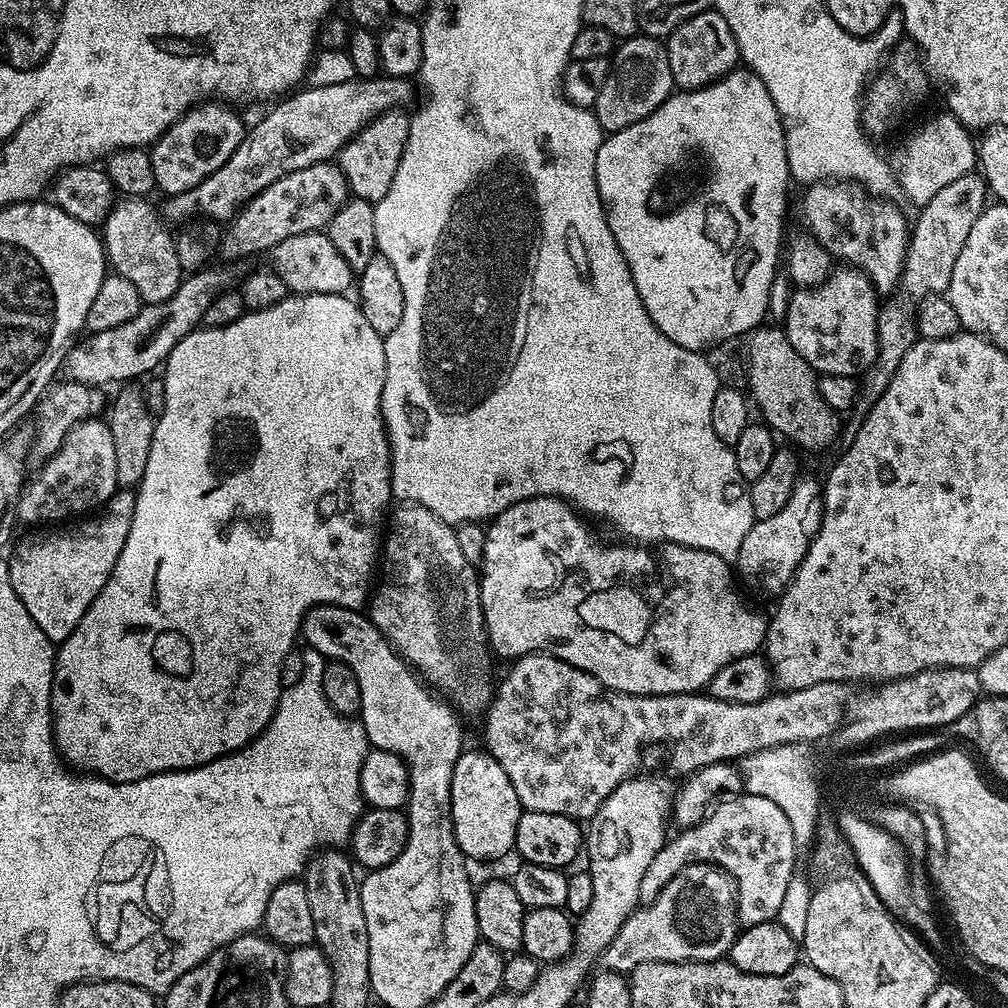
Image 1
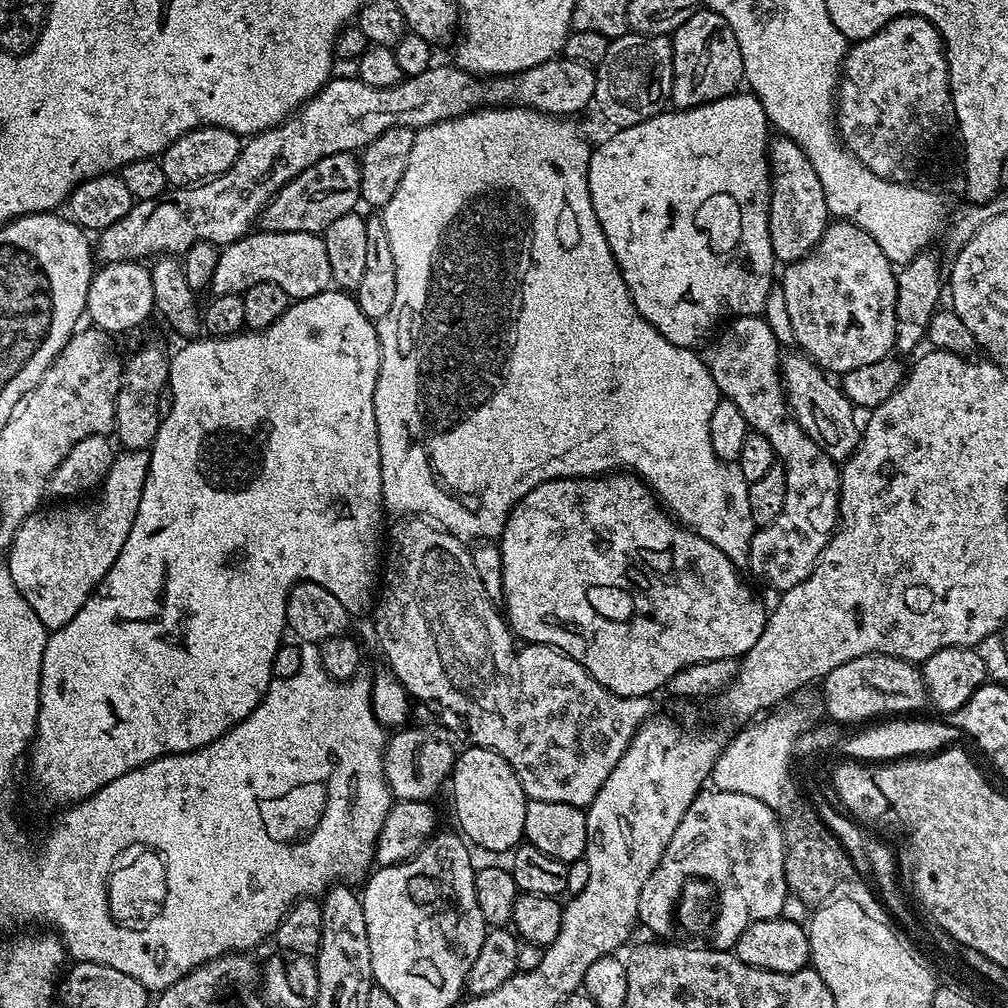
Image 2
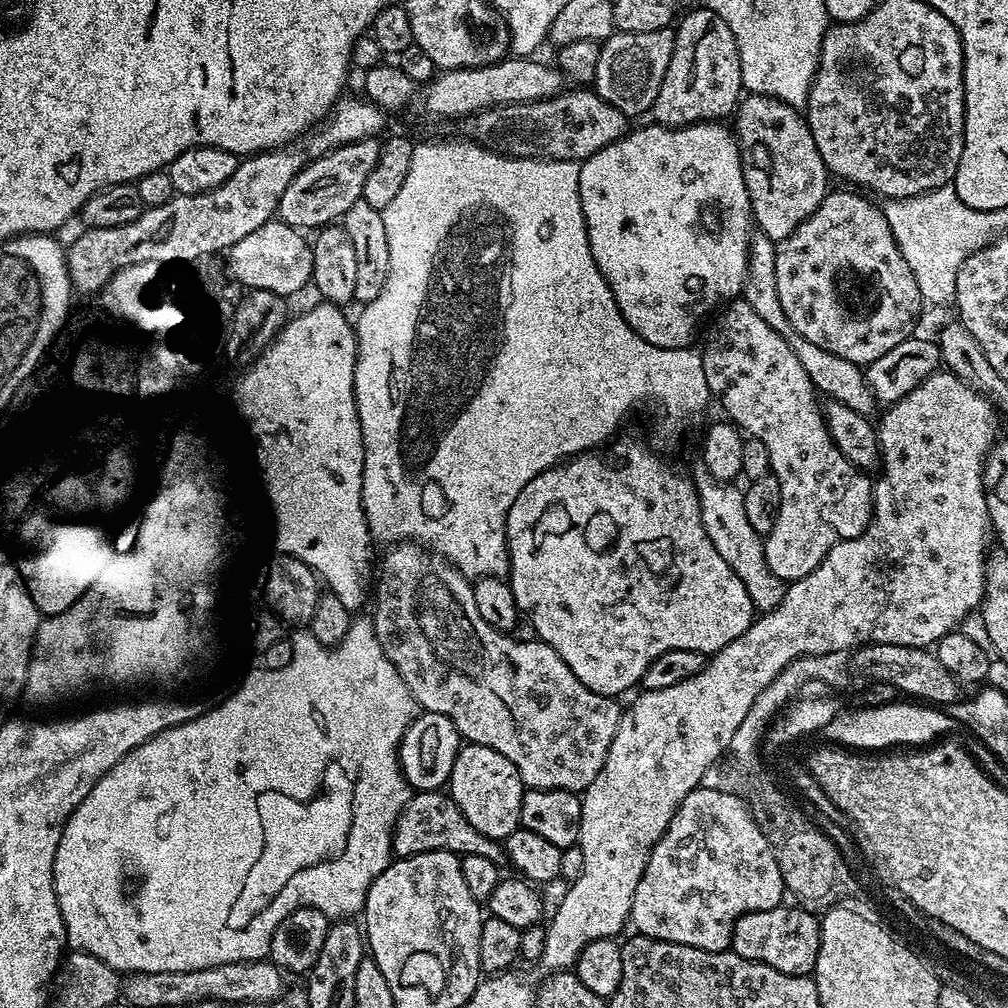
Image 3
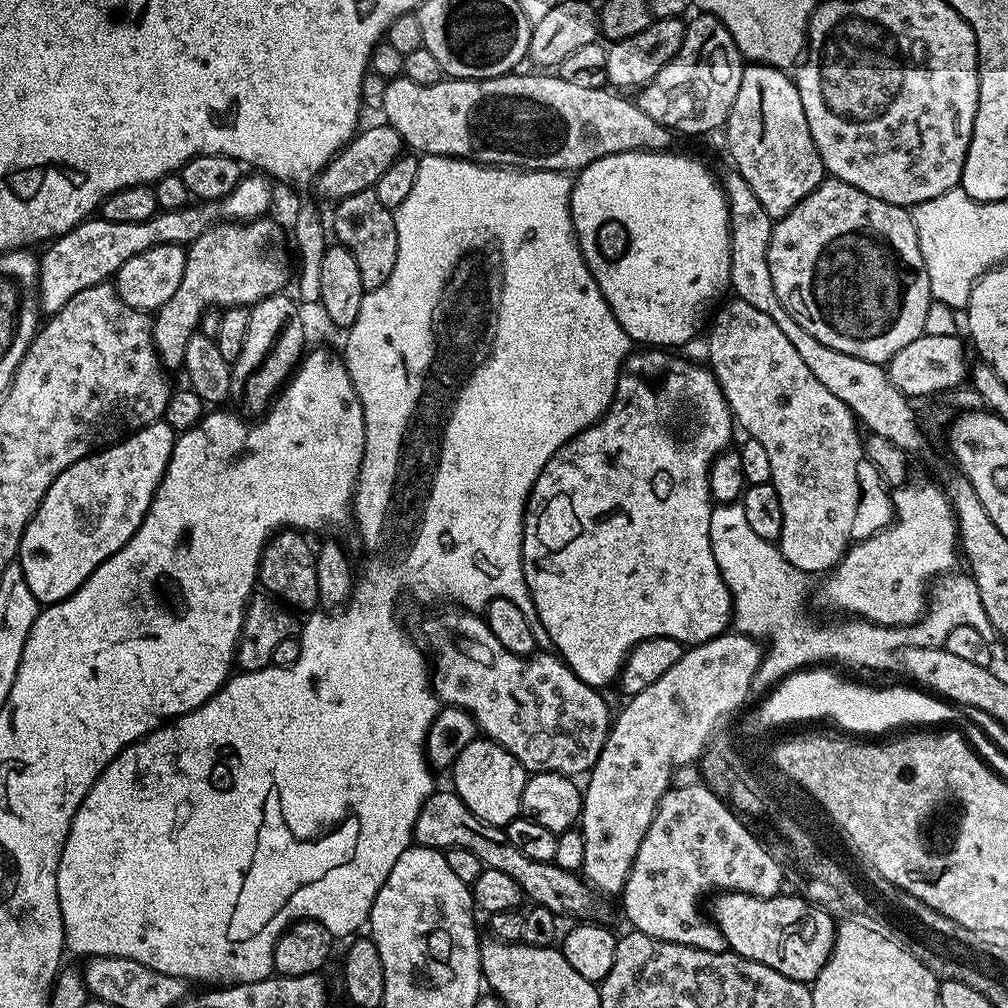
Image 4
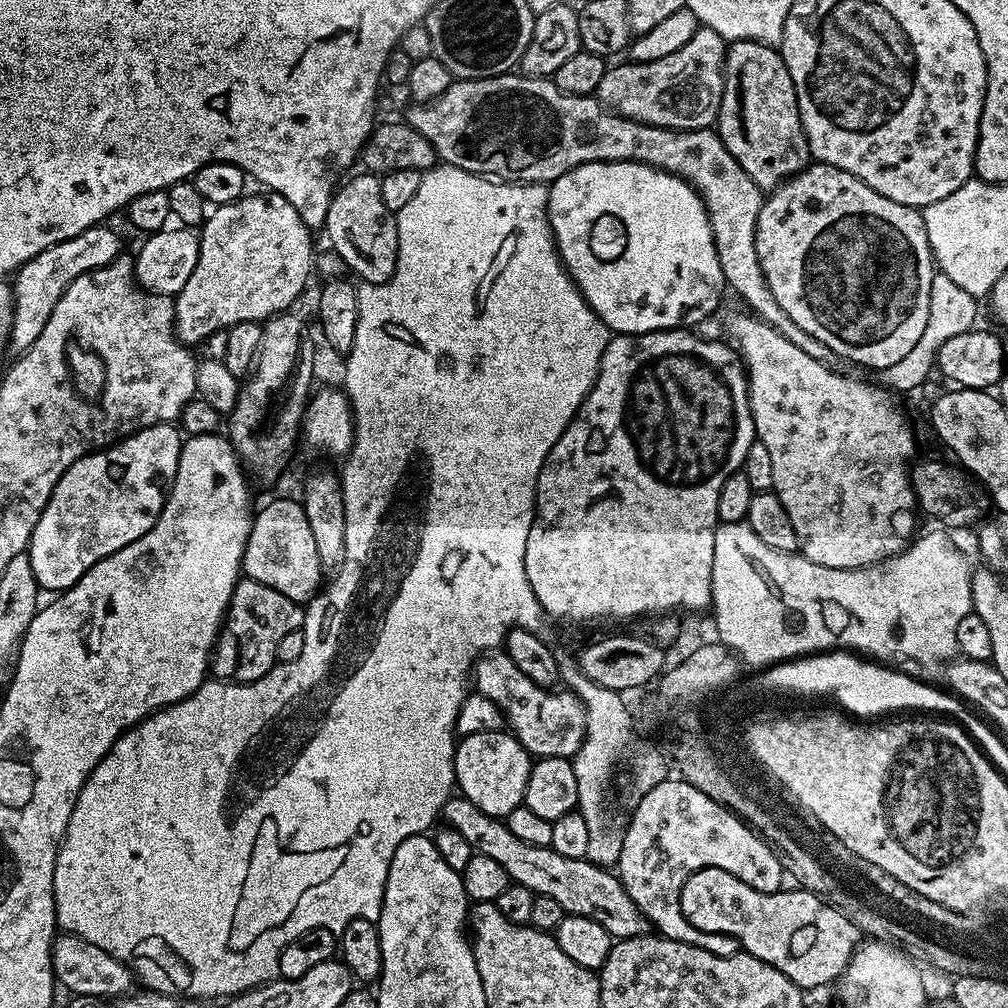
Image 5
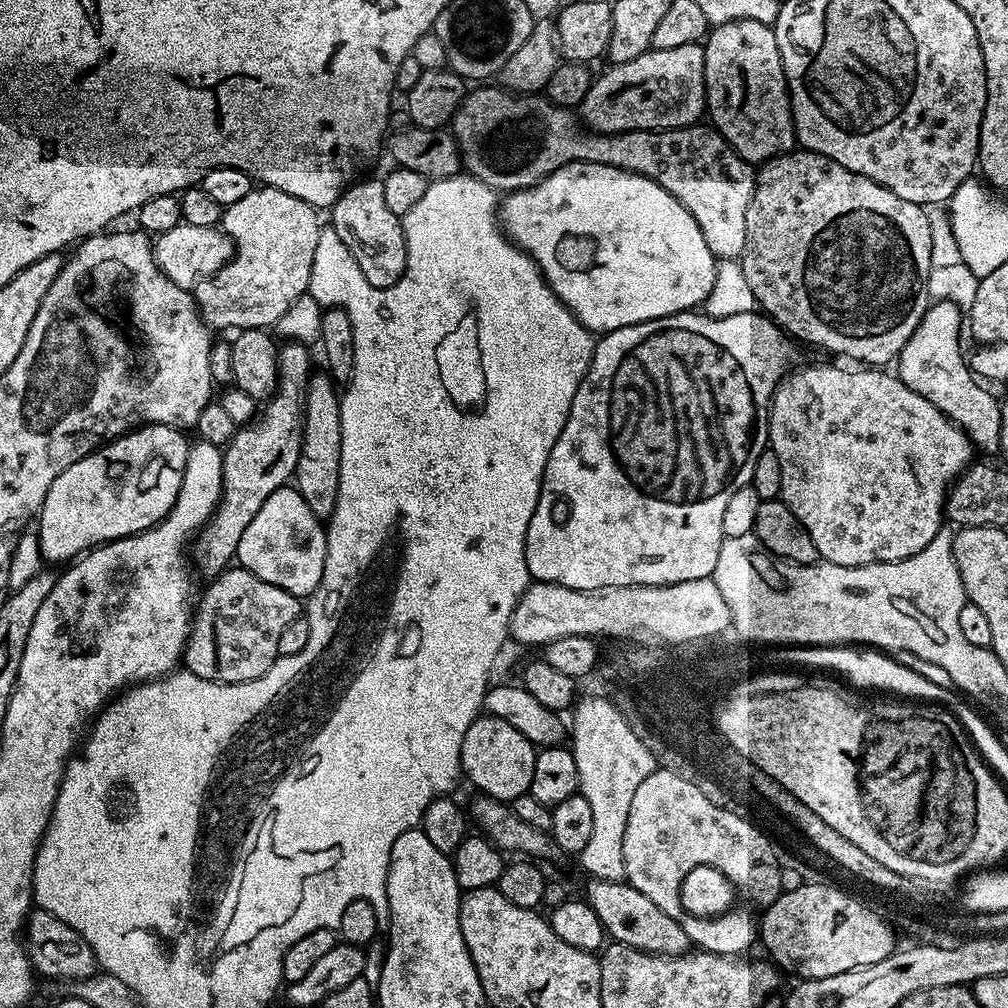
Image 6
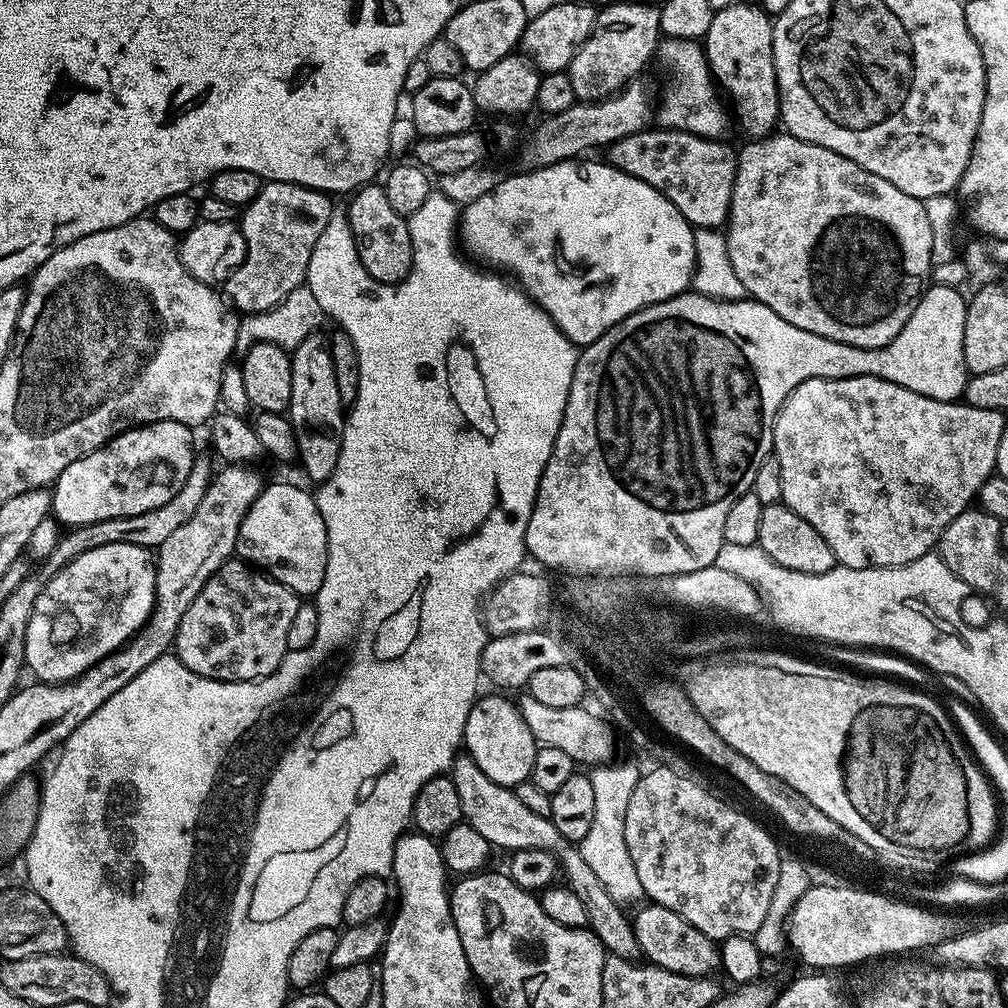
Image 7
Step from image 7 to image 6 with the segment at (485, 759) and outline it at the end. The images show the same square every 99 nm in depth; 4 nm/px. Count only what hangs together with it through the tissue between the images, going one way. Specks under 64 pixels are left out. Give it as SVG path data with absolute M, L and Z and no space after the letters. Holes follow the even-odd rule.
M481 714L466 730L466 738L462 738L462 754L460 767L466 780L483 795L510 802L522 793L529 791L534 778L534 762L537 745L530 743L510 722L502 722L502 718Z

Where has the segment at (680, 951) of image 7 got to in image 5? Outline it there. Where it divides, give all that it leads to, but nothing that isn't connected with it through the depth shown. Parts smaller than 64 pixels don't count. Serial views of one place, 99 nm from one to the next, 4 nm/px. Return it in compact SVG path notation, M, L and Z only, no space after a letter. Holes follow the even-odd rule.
M459 794L453 795L452 799L444 804L442 820L447 827L458 830L458 834L462 834L462 838L466 838L466 842L470 842L473 853L494 858L495 862L498 862L506 870L511 883L526 886L535 895L554 898L554 902L558 902L558 906L562 906L562 910L567 915L594 918L598 922L598 926L605 928L616 940L642 936L649 931L648 919L642 914L642 910L638 910L638 906L634 906L630 894L626 894L624 884L615 871L602 868L599 864L593 864L587 858L583 860L562 858L562 854L558 854L551 846L547 848L530 846L526 842L522 842L522 838L510 834L508 825L503 819L487 816L485 812L478 810L478 806L474 806L474 802L470 802Z

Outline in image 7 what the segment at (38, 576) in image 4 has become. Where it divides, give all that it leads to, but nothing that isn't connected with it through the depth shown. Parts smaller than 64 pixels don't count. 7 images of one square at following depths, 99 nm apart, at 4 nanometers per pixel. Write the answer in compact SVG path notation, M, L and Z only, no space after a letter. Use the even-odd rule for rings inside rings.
M173 420L141 424L121 432L107 444L78 458L78 462L70 462L51 485L51 515L61 525L75 526L146 514L146 510L166 506L182 490L186 474L190 474L194 459L192 432L189 425Z

